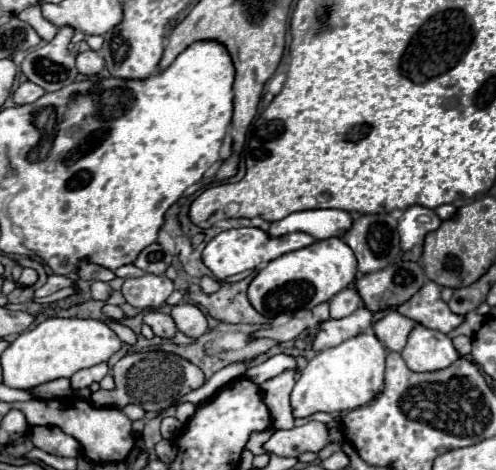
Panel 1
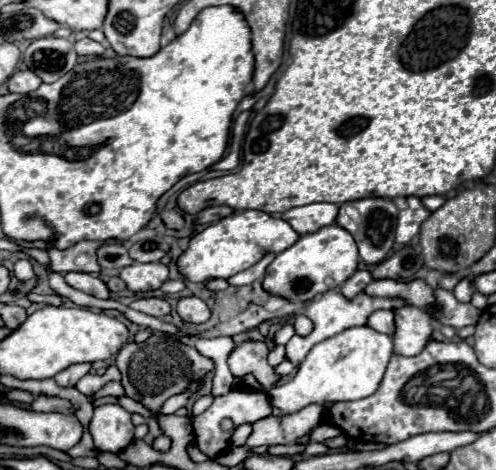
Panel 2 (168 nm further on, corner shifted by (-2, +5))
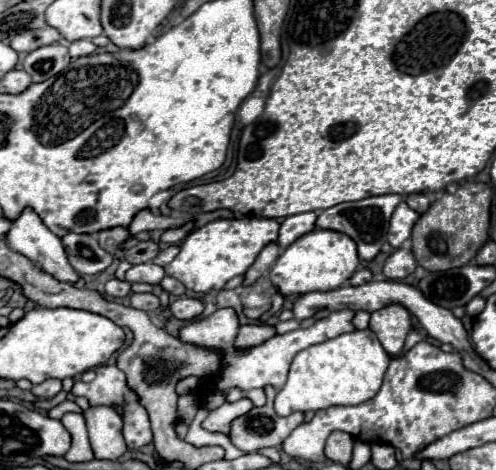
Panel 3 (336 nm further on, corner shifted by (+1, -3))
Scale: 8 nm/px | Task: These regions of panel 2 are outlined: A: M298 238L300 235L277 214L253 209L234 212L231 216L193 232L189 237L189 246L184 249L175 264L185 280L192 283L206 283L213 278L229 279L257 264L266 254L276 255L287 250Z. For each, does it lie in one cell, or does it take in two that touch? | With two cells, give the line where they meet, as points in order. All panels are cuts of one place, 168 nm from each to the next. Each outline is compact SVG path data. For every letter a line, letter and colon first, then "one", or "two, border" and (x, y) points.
A: one

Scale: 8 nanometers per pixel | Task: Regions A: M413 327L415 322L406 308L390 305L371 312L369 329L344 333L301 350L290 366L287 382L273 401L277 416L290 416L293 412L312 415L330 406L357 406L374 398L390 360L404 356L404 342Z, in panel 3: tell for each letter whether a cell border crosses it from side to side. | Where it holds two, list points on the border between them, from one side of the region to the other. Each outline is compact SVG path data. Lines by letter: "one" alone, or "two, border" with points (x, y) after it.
A: two, border (368, 329), (375, 335), (390, 359)

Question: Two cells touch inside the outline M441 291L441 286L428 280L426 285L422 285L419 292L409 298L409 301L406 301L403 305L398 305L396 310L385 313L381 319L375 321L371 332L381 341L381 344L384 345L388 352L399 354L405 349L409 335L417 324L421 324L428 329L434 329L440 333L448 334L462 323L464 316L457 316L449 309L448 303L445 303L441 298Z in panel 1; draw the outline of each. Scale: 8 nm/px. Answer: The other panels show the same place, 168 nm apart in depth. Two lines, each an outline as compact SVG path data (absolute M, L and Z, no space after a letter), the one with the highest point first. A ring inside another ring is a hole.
M428 280L419 292L403 305L398 305L396 310L417 324L448 334L462 323L464 316L457 316L449 309L448 303L441 298L441 291L441 286Z
M392 310L375 321L371 332L381 341L388 352L401 354L414 326L417 326L416 321L409 320L409 317L401 315L397 310Z

